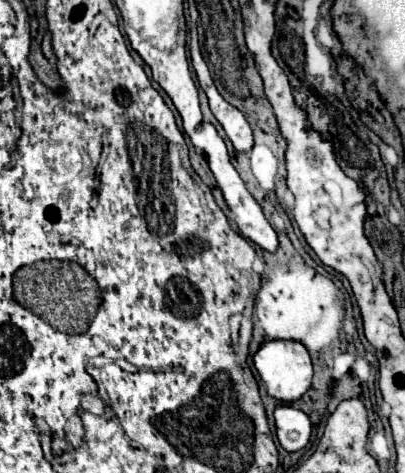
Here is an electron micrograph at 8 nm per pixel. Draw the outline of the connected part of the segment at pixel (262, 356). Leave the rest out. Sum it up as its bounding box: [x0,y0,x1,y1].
[253,340,313,402]

